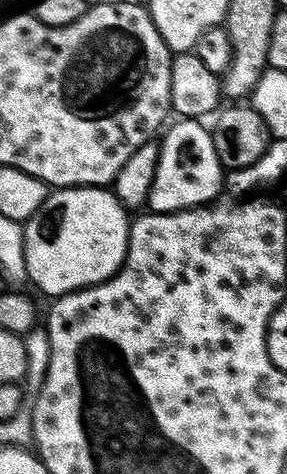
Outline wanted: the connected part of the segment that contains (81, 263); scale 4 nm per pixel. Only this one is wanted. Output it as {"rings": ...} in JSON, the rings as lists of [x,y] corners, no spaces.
{"rings":[[[83,185],[77,189],[56,189],[49,192],[42,207],[38,207],[33,217],[23,222],[23,226],[27,280],[33,281],[42,292],[49,293],[49,298],[52,299],[108,280],[119,271],[128,253],[130,213],[108,187]]]}

